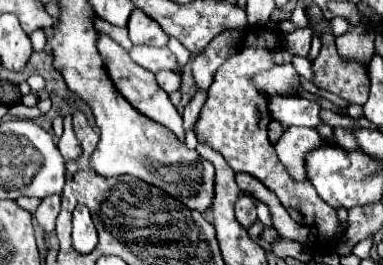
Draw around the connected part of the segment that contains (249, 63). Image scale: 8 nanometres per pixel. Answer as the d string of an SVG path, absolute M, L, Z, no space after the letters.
M258 30L256 38L254 38L254 32L248 34L244 48L238 54L230 56L218 68L214 82L208 90L208 102L202 108L194 130L196 130L198 140L206 142L214 150L218 150L234 172L246 172L246 174L252 174L254 178L258 178L266 188L270 188L278 196L282 206L288 210L288 214L296 222L318 228L318 238L322 242L328 242L336 236L336 230L338 230L336 210L332 206L328 206L324 200L314 196L314 186L308 180L294 182L288 176L286 168L282 166L282 162L276 156L274 146L268 142L268 134L266 134L266 128L270 124L268 100L264 94L260 94L254 88L254 84L250 80L254 74L258 74L262 70L270 70L274 66L270 52L278 44L280 44L280 38L272 32Z

